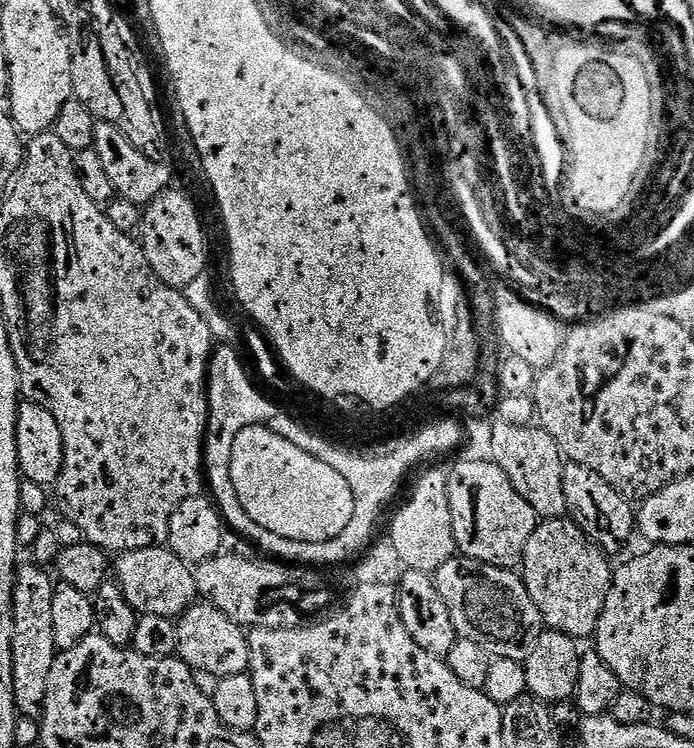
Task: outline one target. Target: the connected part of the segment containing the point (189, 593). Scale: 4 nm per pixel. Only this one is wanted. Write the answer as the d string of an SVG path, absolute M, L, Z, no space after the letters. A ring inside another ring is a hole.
M157 546L154 548L143 548L137 552L126 552L115 561L114 576L118 581L120 589L124 591L124 597L130 604L139 609L144 614L158 614L159 616L171 616L179 618L184 611L192 607L198 600L198 585L196 573L189 565L185 564L167 546Z

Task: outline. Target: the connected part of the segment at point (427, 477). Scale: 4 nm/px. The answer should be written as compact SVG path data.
M432 468L429 472L423 472L419 473L420 481L417 482L412 497L397 510L396 517L392 520L390 536L408 568L435 570L458 552L448 497L449 469Z

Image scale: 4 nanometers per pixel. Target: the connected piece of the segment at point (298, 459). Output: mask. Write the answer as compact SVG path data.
M256 424L238 434L231 473L246 514L282 538L326 542L338 538L354 518L356 495L343 471L280 437L271 426Z

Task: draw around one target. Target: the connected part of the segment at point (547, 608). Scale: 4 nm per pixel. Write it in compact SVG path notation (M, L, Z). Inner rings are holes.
M548 518L537 523L530 542L526 542L522 561L522 579L534 602L544 615L545 625L554 631L566 633L575 638L591 637L595 633L614 575L614 564L604 557L605 549L587 535L572 518Z

